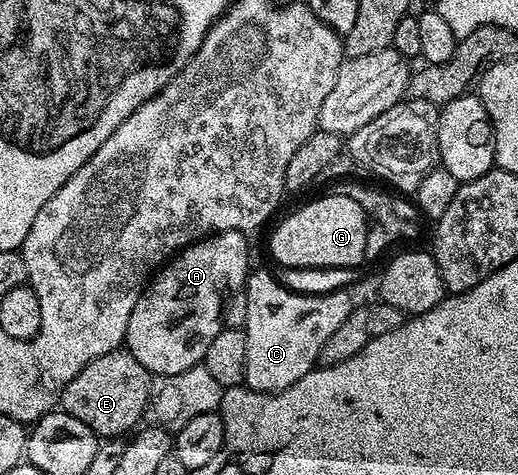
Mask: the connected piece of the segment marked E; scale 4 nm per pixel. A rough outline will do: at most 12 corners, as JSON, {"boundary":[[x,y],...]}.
{"boundary":[[111,351],[66,385],[58,407],[98,437],[144,419],[153,376]]}

